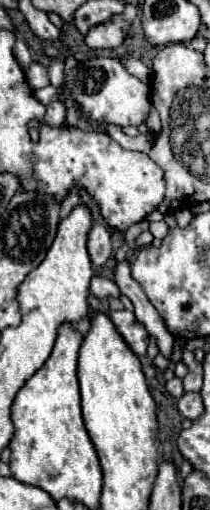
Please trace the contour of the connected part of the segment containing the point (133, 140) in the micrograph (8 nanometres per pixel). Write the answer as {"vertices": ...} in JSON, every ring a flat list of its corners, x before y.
{"vertices":[[109,125,107,133,111,135,111,139,115,139,123,149,131,149,131,151,143,151,147,153,151,149,153,143,153,135,151,133,139,133,137,137,127,137,117,125]]}

